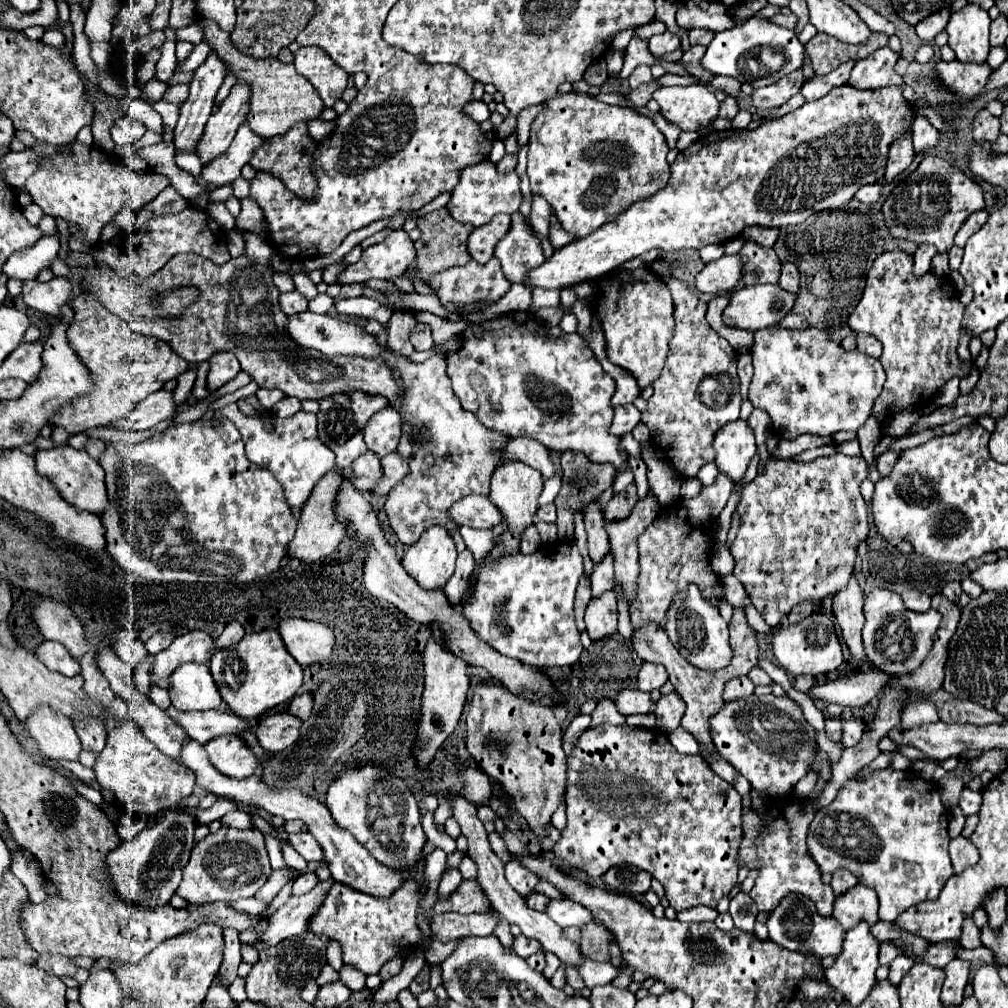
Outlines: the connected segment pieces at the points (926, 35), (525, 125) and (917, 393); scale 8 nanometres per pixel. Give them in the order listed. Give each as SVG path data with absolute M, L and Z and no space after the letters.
M941 9L939 13L933 13L931 17L925 17L919 25L915 25L915 31L923 41L933 41L935 35L945 29L949 17L951 17L951 9Z
M539 103L539 105L529 107L529 109L523 109L523 111L519 113L519 117L517 117L517 133L519 133L517 139L519 139L521 145L525 145L525 143L529 141L529 125L531 125L533 117L537 117L543 109L545 109L543 103Z
M887 251L881 257L877 257L867 275L863 297L849 317L849 327L853 331L865 331L883 343L883 353L879 361L883 369L887 369L887 381L871 413L879 425L883 425L885 419L895 411L923 405L925 401L929 401L929 397L925 395L925 389L939 389L945 385L949 377L961 373L961 361L957 357L957 341L959 341L965 307L959 301L957 287L949 277L939 279L933 273L915 277L911 269L913 269L913 257L903 251Z

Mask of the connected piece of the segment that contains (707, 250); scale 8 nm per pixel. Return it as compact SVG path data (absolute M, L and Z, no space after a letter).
M707 245L707 247L703 247L703 249L699 251L699 255L701 255L701 259L703 259L705 263L717 261L719 257L723 257L723 253L725 253L725 247L723 247L723 245Z

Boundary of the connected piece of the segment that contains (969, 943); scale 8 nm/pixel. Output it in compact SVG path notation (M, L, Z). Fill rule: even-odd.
M967 921L967 925L963 925L961 941L963 941L963 947L965 947L965 949L983 947L983 943L981 943L981 931L977 929L977 925L975 925L973 921Z

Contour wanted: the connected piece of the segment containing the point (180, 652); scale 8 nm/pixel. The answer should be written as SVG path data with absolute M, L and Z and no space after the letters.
M193 629L187 631L185 635L175 637L175 641L163 649L163 653L155 655L155 663L151 673L155 679L167 677L171 669L177 669L183 663L195 661L195 663L207 663L211 657L211 649L215 645L215 639L203 631L203 629Z

